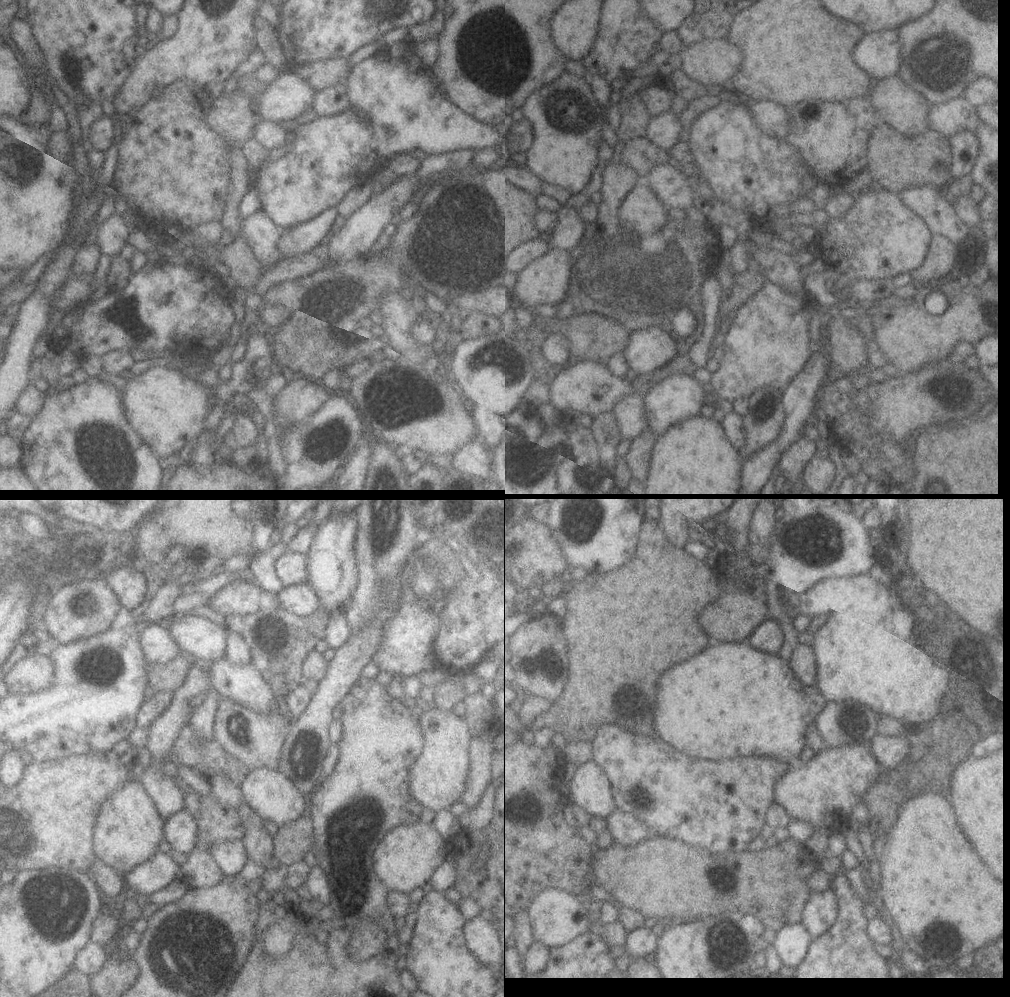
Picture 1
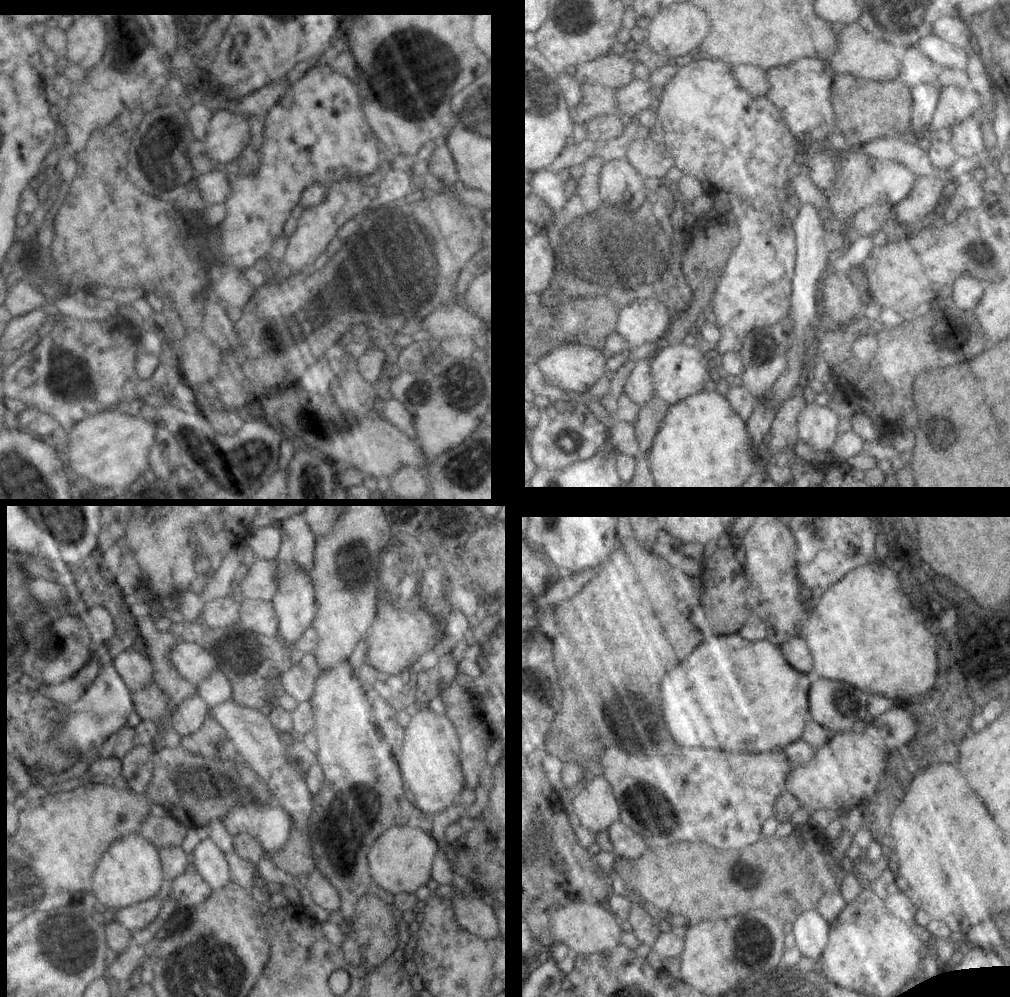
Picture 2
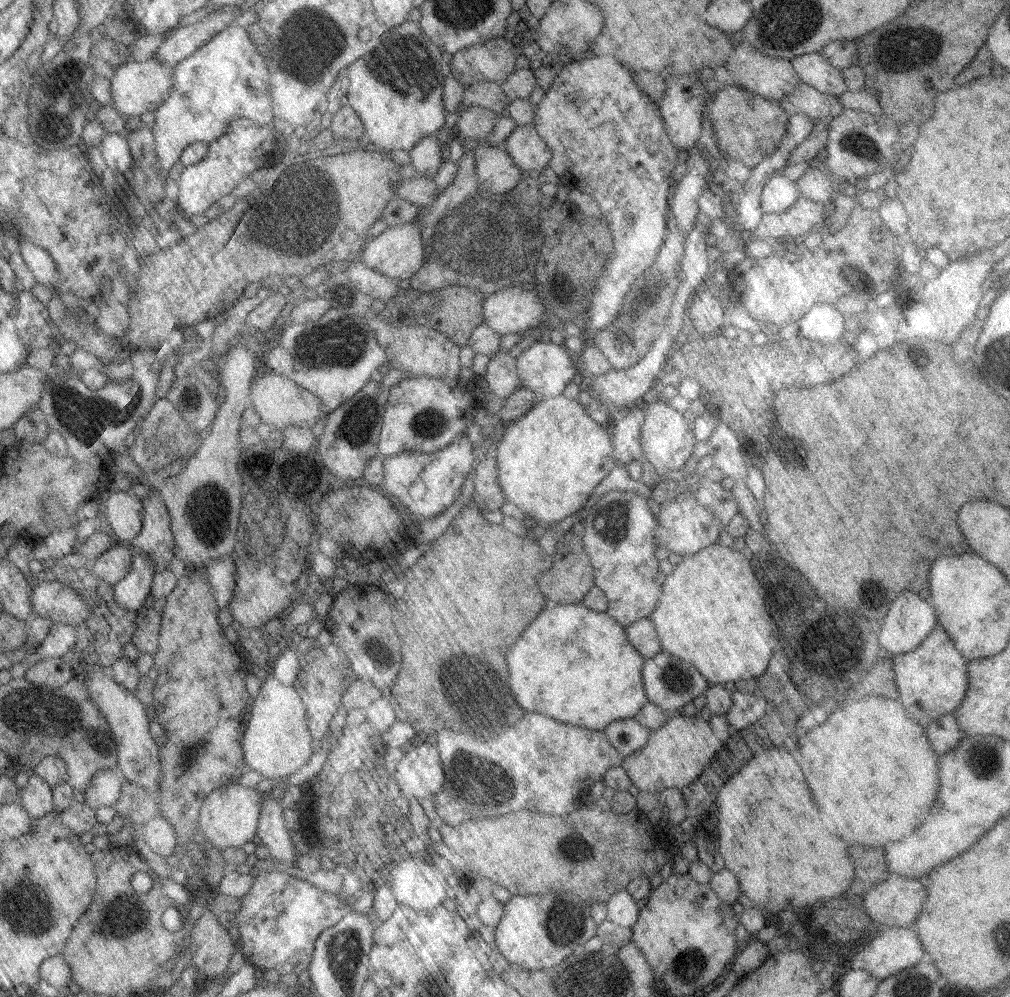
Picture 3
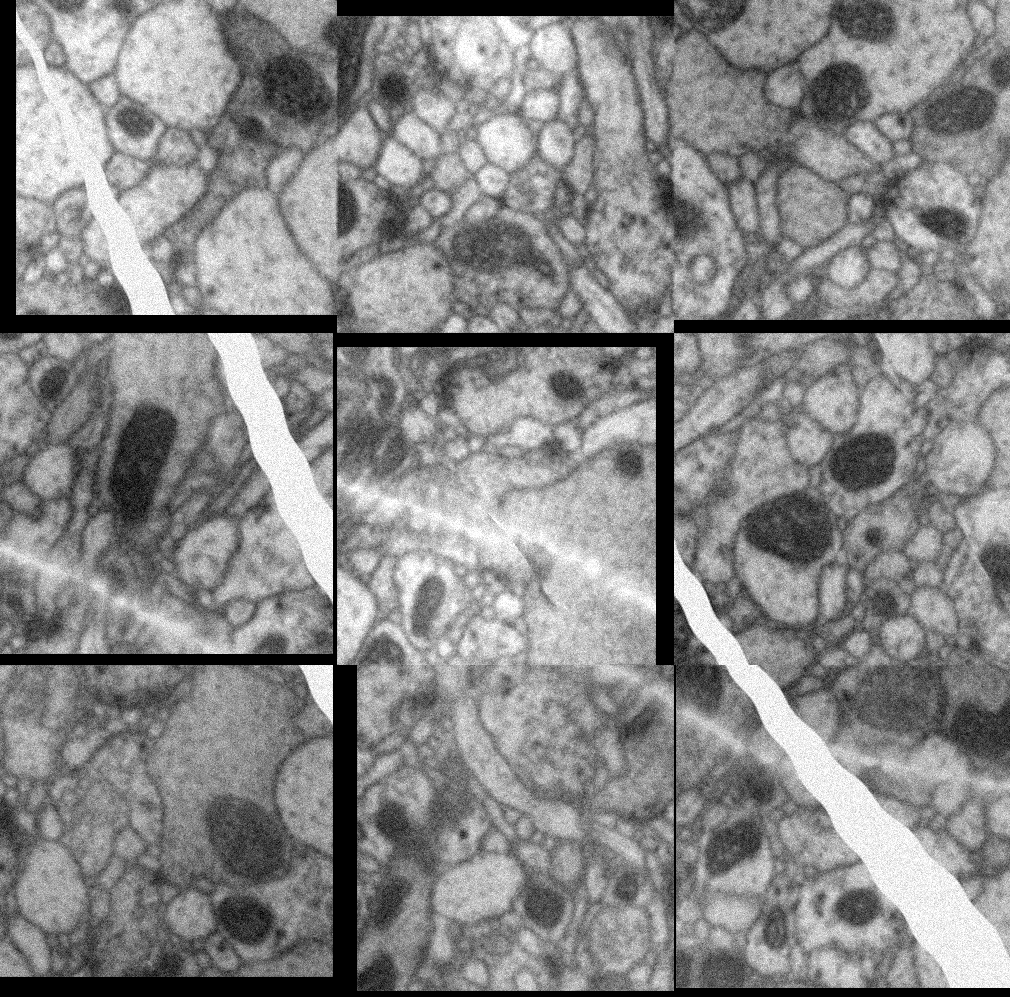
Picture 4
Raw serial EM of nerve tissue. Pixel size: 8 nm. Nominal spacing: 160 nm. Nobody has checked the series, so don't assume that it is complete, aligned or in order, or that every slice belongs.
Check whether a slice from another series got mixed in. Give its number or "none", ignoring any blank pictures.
none

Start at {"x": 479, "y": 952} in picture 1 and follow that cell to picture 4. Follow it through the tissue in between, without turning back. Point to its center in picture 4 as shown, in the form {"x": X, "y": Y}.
{"x": 32, "y": 942}

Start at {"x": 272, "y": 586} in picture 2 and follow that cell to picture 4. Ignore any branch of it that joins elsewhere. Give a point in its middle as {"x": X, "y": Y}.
{"x": 552, "y": 47}

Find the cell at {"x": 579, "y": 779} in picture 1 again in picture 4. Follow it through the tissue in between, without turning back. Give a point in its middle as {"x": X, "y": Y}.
{"x": 190, "y": 915}

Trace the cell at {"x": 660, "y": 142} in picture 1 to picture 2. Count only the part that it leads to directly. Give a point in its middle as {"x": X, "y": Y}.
{"x": 635, "y": 96}

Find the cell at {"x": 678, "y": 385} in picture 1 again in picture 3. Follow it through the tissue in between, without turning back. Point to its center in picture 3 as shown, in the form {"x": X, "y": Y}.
{"x": 546, "y": 369}

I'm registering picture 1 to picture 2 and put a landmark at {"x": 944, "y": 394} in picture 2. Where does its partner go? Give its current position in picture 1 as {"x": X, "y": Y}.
{"x": 948, "y": 457}

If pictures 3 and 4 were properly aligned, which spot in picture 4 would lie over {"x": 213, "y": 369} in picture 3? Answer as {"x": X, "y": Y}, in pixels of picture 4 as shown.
{"x": 644, "y": 872}

